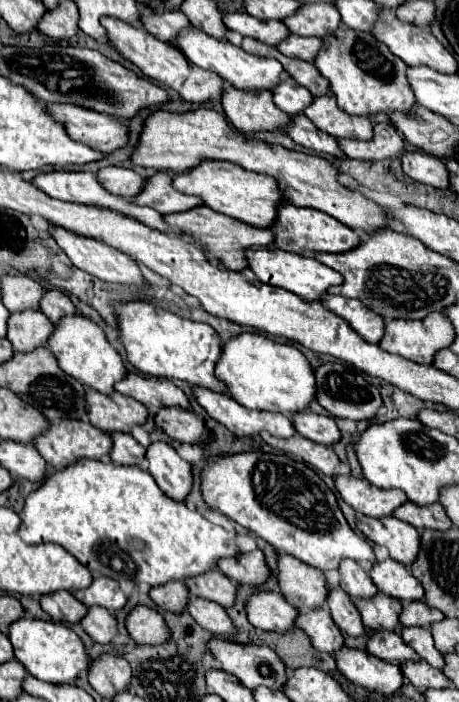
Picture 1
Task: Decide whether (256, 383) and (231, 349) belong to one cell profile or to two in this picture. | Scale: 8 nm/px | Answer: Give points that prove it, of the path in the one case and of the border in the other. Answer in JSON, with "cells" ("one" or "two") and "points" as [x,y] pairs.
{"cells":"one","points":[[245,365]]}

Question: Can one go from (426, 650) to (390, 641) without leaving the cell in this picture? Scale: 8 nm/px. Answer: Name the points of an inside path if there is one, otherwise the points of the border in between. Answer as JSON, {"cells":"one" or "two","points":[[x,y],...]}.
{"cells":"two","points":[[398,630],[400,636],[402,637],[402,640],[408,646],[410,646],[411,649],[414,649],[414,652],[418,654],[418,656],[421,659]]}

